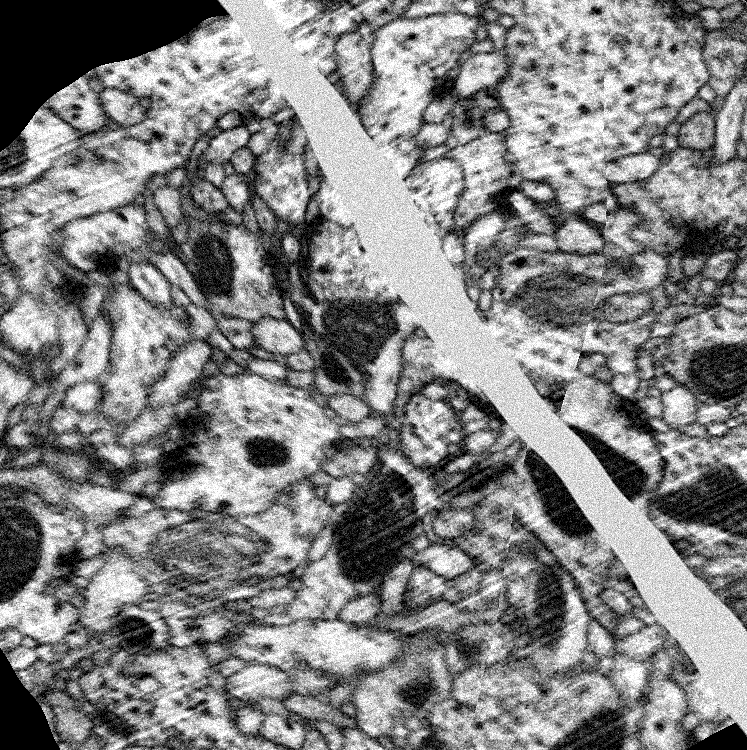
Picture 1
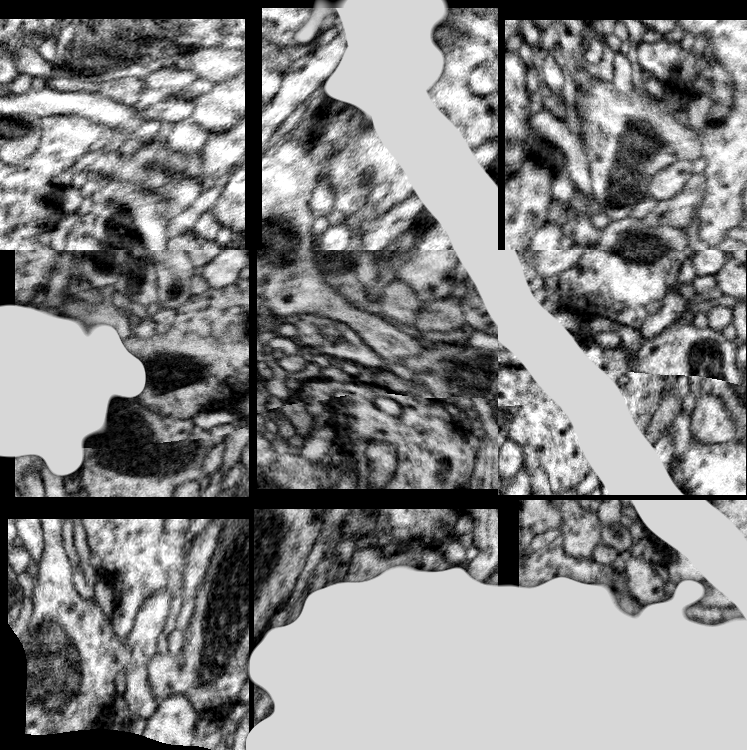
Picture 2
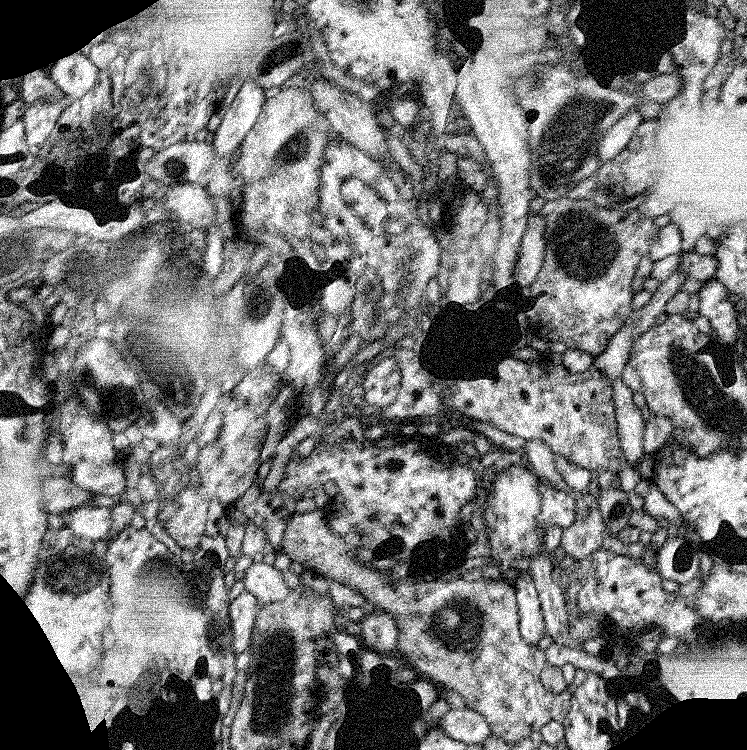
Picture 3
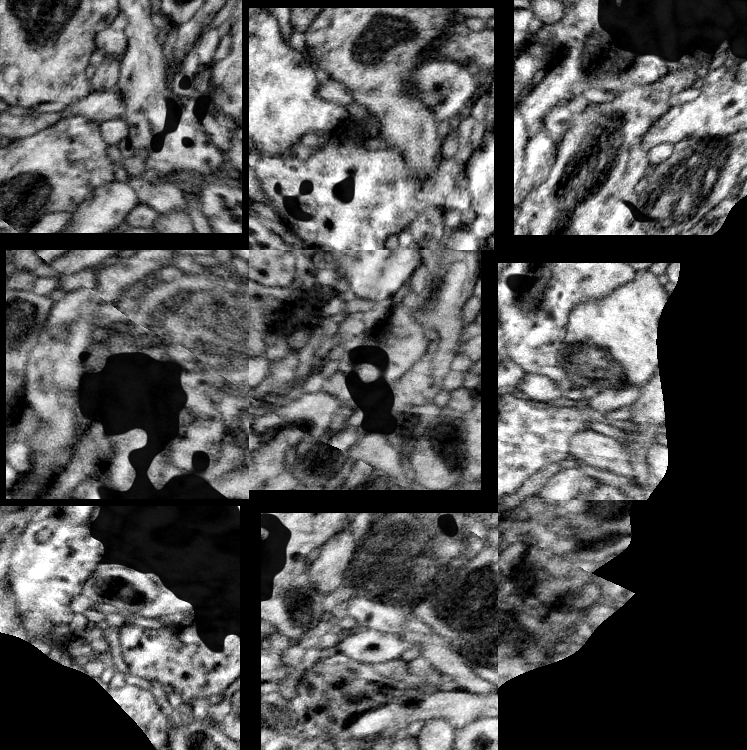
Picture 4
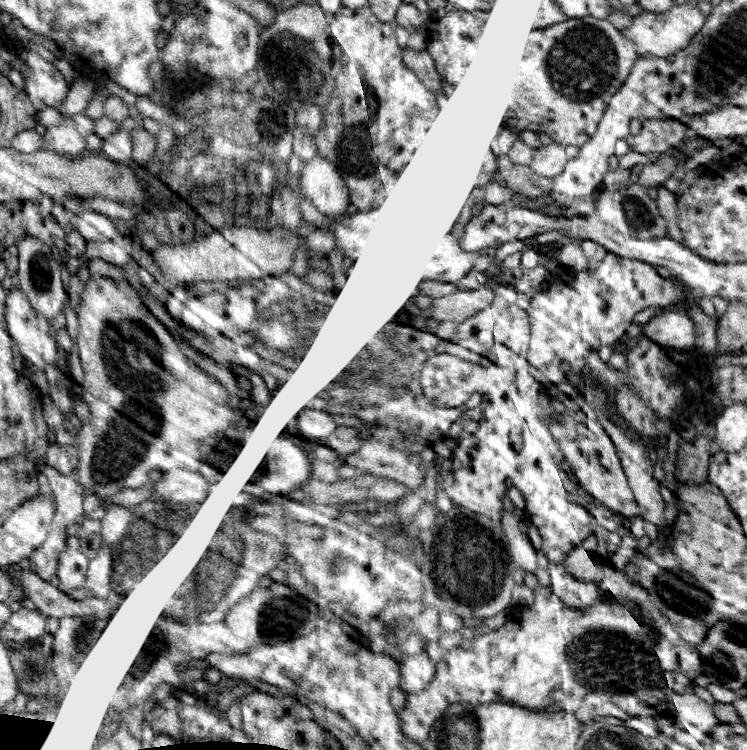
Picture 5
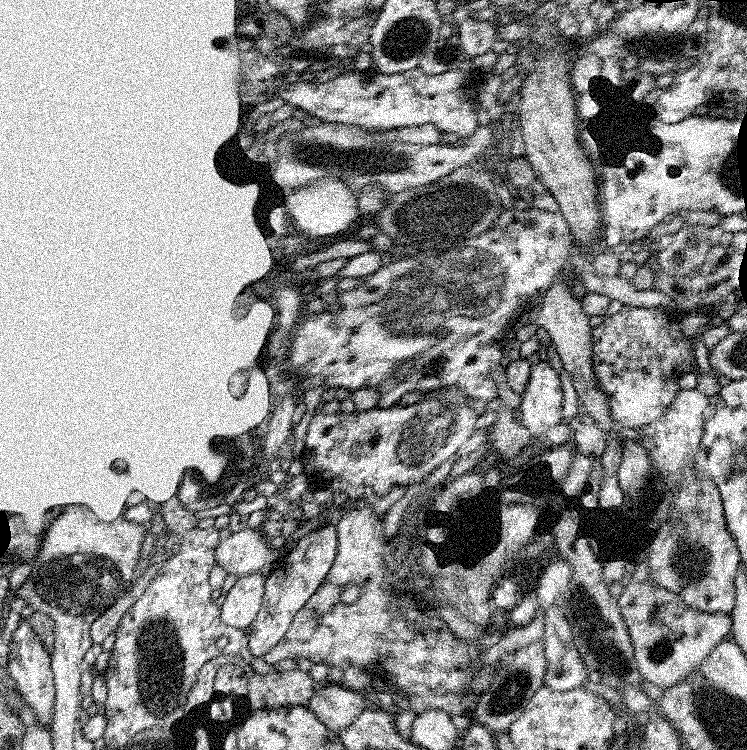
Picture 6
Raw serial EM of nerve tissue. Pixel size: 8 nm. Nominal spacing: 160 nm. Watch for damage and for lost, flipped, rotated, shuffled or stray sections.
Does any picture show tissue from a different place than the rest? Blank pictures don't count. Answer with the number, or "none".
none

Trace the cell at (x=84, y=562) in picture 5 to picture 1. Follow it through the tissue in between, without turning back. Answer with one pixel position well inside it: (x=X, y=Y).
(x=279, y=729)

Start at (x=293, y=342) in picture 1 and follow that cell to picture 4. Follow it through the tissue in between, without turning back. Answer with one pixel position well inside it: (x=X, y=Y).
(x=47, y=225)

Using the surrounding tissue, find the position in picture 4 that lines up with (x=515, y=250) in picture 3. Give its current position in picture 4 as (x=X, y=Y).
(x=76, y=256)

